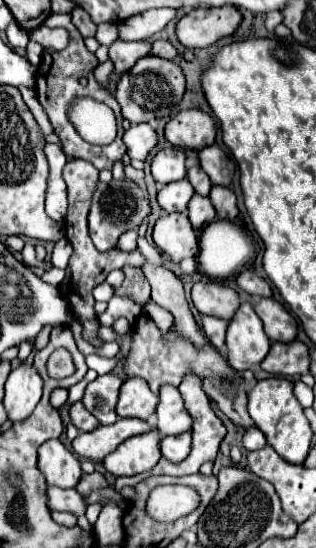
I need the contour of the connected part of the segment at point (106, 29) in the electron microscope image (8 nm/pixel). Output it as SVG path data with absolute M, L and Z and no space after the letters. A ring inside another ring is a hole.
M98 24L98 32L96 32L96 40L100 44L106 44L110 46L112 42L118 40L118 26L116 24Z

